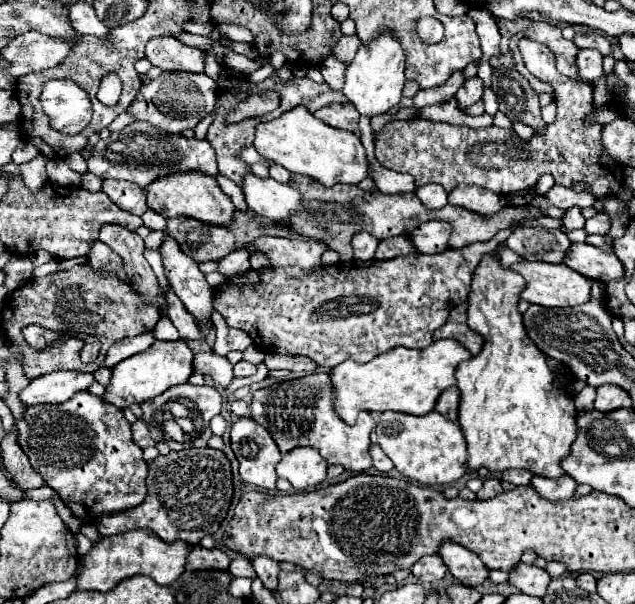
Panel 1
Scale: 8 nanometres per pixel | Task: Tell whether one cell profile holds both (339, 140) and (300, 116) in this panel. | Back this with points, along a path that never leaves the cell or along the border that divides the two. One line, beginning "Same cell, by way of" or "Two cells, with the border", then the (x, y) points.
Same cell, by way of (320, 130)

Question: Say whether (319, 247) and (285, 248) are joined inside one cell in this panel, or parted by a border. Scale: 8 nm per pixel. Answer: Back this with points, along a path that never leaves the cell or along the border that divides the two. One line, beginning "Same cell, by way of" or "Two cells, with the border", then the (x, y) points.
Same cell, by way of (307, 257)

